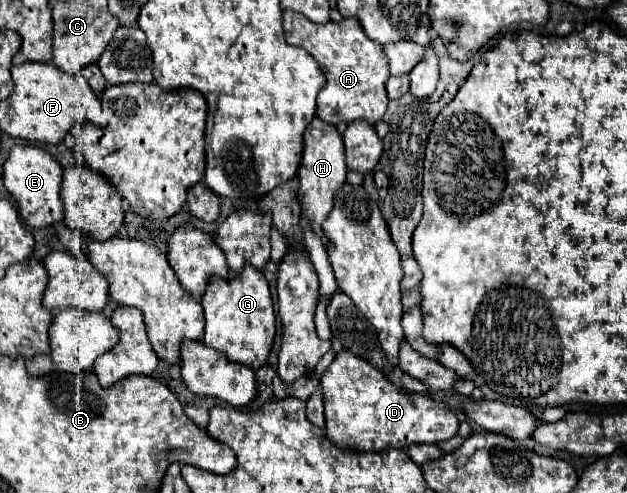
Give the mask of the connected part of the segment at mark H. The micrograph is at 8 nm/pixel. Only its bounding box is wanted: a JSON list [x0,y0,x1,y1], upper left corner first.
[298,117,346,241]

